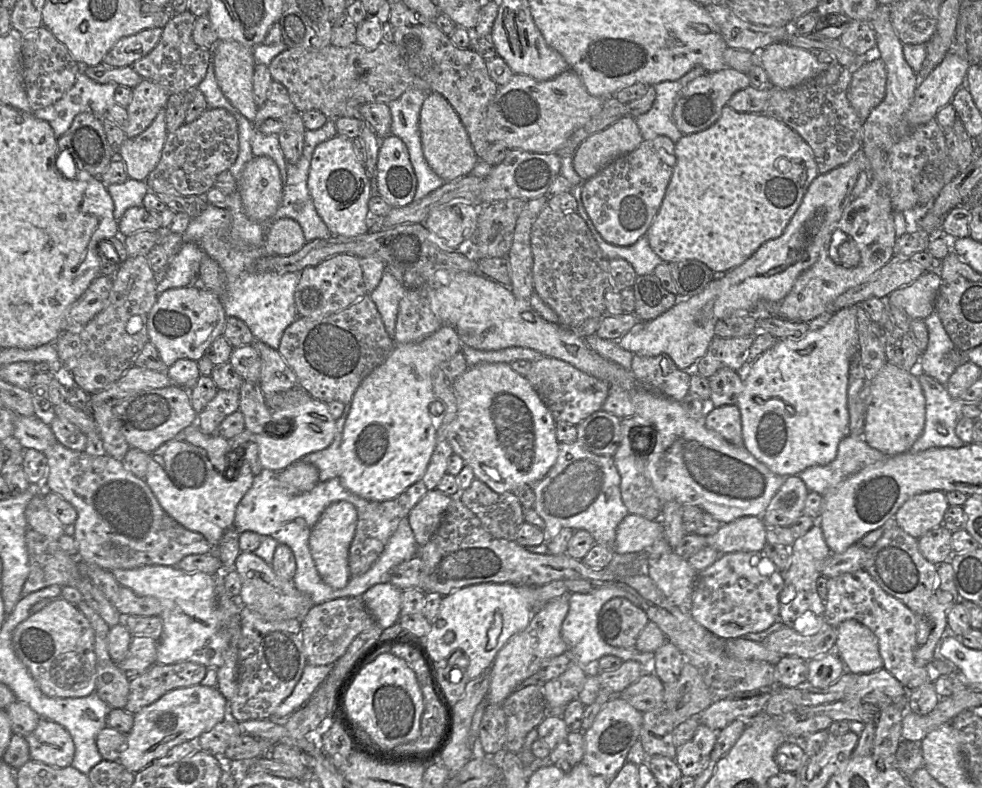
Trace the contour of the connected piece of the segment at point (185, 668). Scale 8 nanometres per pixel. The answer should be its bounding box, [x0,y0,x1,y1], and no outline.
[124,662,207,714]

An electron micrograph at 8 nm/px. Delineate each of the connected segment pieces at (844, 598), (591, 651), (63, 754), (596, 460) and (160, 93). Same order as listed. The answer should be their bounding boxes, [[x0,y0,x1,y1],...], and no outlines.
[[824,570,931,690],[561,587,655,674],[25,718,75,767],[533,440,629,548],[121,79,170,138]]

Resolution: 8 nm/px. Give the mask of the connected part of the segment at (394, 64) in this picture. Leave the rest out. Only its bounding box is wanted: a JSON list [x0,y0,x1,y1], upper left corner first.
[268,42,430,120]

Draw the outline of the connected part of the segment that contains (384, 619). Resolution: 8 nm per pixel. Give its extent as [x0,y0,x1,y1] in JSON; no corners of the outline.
[362,583,402,630]

